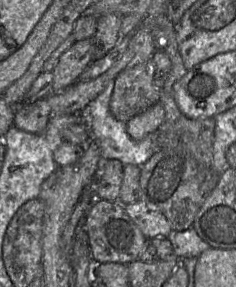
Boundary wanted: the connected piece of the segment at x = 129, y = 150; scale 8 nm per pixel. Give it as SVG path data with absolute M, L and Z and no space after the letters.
M111 80L87 106L92 117L91 139L98 143L102 159L118 159L124 166L134 164L142 167L153 154L154 134L141 141L129 136L126 123L117 120L110 111L113 89L114 80Z

